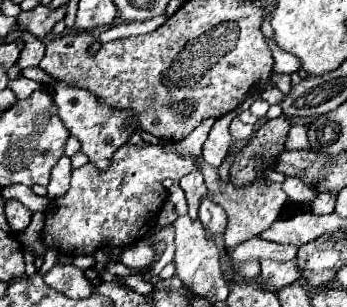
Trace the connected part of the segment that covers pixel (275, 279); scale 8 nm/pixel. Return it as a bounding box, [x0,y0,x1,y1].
[261,259,301,291]

